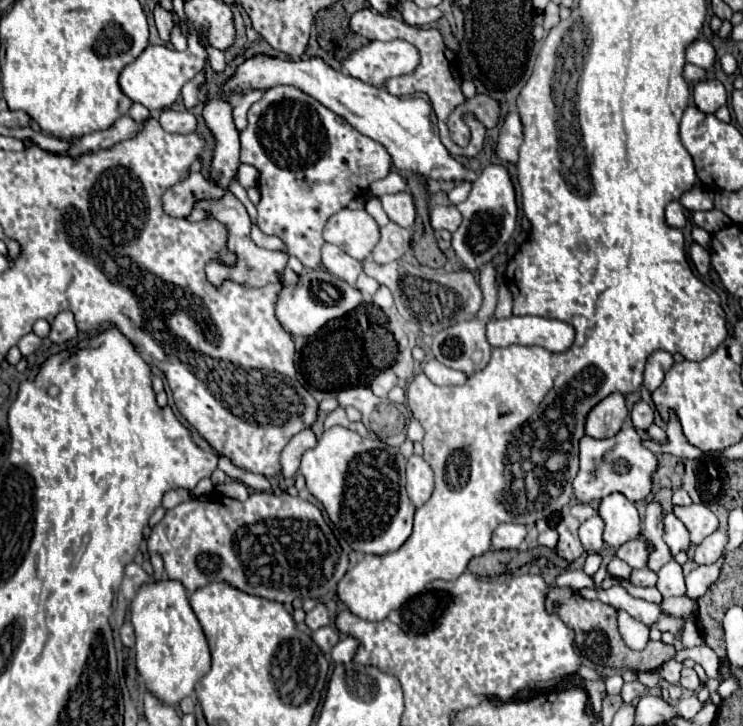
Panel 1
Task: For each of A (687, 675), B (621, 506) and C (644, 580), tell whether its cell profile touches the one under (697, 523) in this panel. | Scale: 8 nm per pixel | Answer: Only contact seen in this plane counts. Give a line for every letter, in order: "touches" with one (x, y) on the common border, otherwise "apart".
A: apart
B: apart
C: apart

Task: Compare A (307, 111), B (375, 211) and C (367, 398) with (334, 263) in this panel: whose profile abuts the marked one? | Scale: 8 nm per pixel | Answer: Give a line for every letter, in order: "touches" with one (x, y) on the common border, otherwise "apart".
A: touches (320, 255)
B: apart
C: apart

